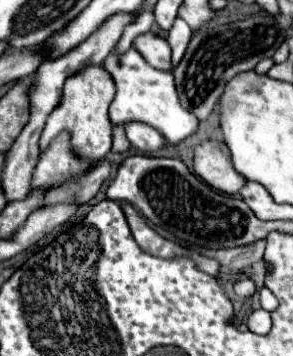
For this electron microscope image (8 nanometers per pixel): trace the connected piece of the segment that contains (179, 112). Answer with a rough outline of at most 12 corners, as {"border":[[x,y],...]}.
{"border":[[135,48],[103,66],[117,96],[113,124],[147,122],[171,144],[197,130],[171,72]]}

